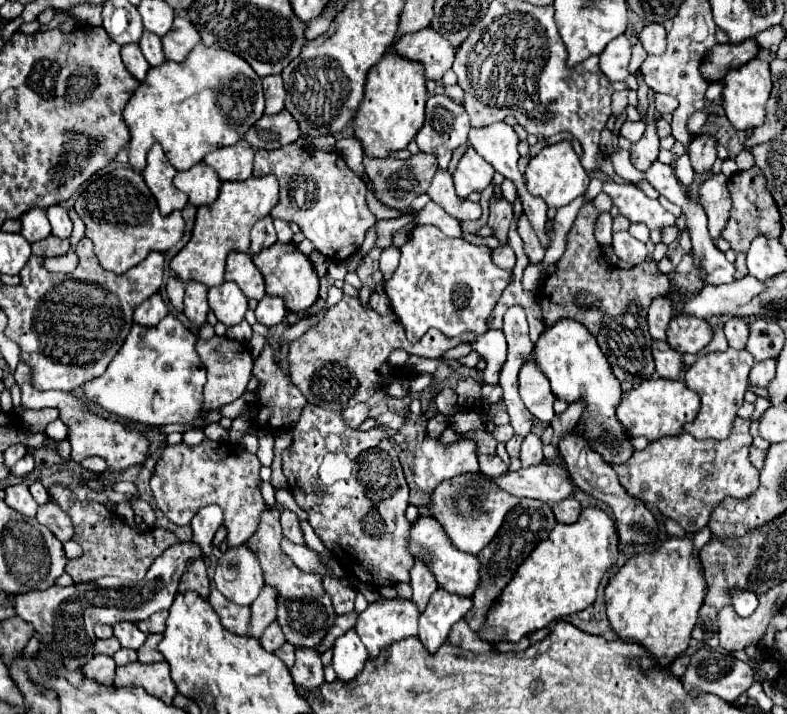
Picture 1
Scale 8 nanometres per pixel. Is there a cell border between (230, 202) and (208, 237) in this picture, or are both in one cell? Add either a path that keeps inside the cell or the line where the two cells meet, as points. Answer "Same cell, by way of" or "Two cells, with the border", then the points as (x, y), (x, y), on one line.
Same cell, by way of (221, 220)

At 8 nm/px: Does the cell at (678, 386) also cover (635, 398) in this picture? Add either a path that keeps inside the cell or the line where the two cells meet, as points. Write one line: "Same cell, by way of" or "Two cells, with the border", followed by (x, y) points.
Same cell, by way of (656, 395)

